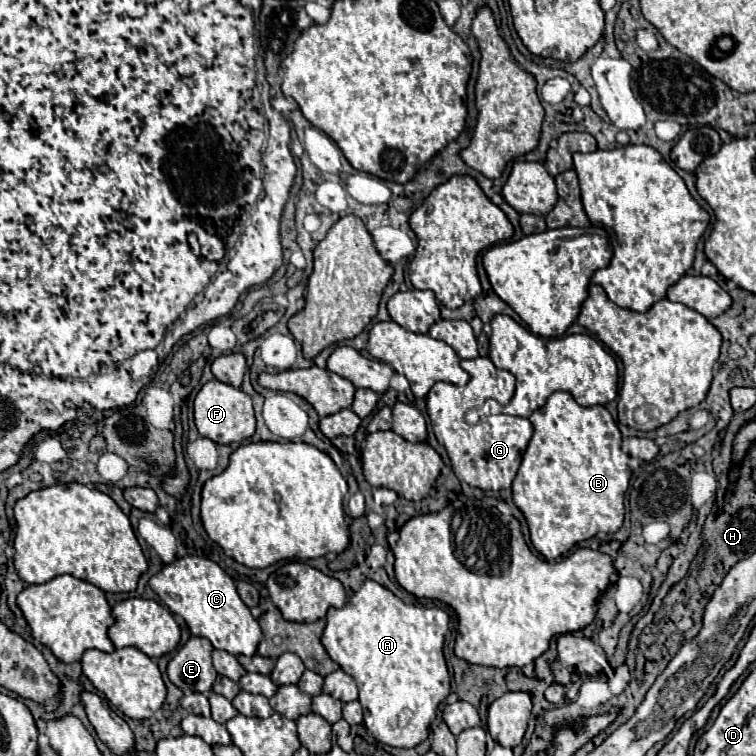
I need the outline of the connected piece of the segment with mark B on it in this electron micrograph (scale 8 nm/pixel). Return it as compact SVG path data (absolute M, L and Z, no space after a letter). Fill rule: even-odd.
M554 392L548 402L534 410L528 420L534 426L534 436L512 482L512 494L514 504L522 510L528 522L532 546L546 560L554 560L566 554L578 542L588 540L598 532L616 532L624 520L624 494L630 484L630 456L622 452L622 434L610 412L604 406L584 408L568 392Z

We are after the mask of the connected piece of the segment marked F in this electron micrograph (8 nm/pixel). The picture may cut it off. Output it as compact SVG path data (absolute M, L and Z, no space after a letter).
M218 380L206 382L194 400L194 422L196 422L198 432L216 444L242 442L246 438L250 438L256 430L252 398L246 392L242 392L230 384L224 384Z

